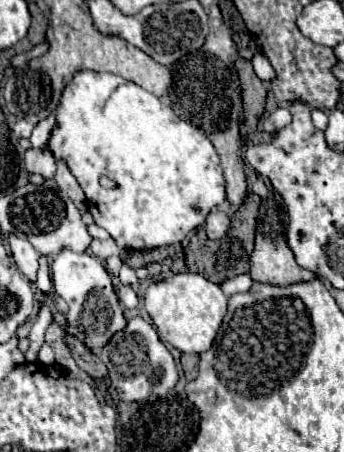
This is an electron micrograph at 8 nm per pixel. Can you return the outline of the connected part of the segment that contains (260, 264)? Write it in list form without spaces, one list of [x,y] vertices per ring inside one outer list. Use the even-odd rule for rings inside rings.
[[[271,189],[271,193],[261,201],[259,217],[257,217],[257,239],[255,239],[255,251],[251,255],[251,277],[259,283],[273,283],[273,285],[289,285],[299,281],[309,281],[309,271],[299,267],[293,253],[287,247],[285,239],[285,223],[287,223],[287,211],[281,195]]]

